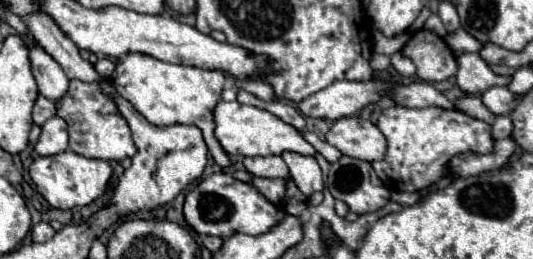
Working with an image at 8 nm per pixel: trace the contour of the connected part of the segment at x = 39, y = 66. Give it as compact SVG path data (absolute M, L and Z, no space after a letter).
M31 47L31 63L33 63L33 75L37 81L39 93L45 99L51 99L53 103L57 103L67 93L67 87L69 87L69 79L65 71L41 47Z

